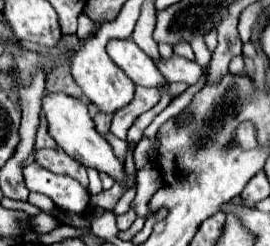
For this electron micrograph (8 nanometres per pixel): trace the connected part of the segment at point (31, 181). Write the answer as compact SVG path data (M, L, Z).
M32 163L24 169L24 179L26 179L26 187L30 191L48 195L54 201L54 205L58 205L66 211L86 213L90 193L76 179L72 179L68 175L50 173L48 169L40 167L38 163Z

